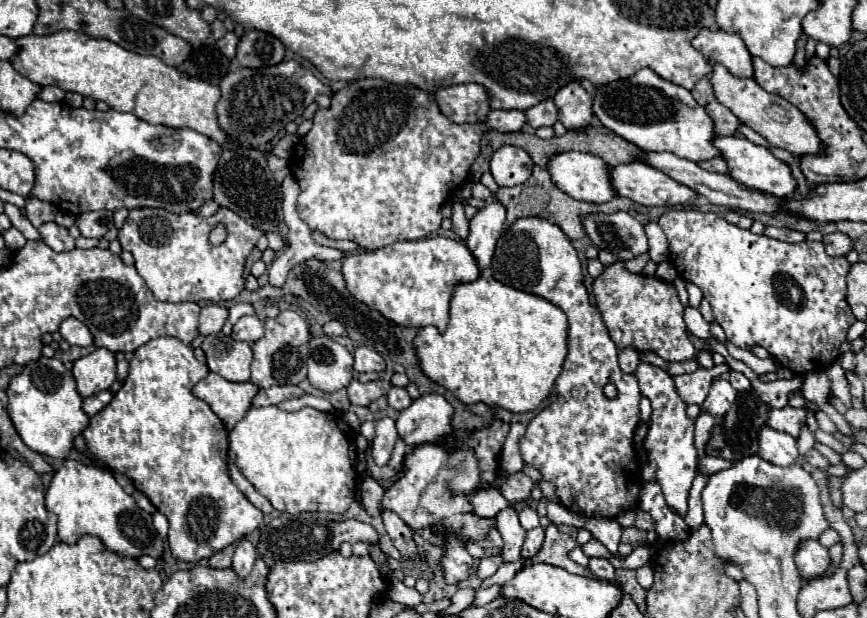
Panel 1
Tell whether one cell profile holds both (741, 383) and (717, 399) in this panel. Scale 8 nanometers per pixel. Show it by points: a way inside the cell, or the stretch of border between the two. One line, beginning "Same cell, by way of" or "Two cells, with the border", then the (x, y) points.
Two cells, with the border (726, 376), (727, 379), (730, 381), (730, 384), (732, 384), (732, 386), (735, 388), (736, 394)

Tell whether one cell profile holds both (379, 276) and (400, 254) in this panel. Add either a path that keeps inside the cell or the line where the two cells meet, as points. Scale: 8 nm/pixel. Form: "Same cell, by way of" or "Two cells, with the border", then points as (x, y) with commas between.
Same cell, by way of (379, 269)

